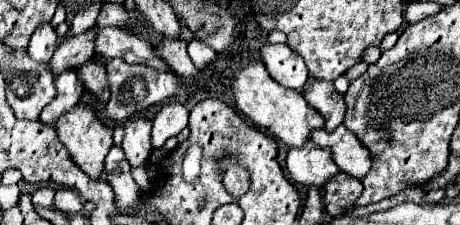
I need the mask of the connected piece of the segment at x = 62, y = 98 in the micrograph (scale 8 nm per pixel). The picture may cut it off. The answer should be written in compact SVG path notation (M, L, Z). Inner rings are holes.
M65 71L63 75L59 75L55 79L55 87L57 87L55 99L41 111L41 117L39 117L47 125L55 125L55 121L61 115L65 115L71 107L75 107L79 97L83 95L83 85L77 81L75 71Z

